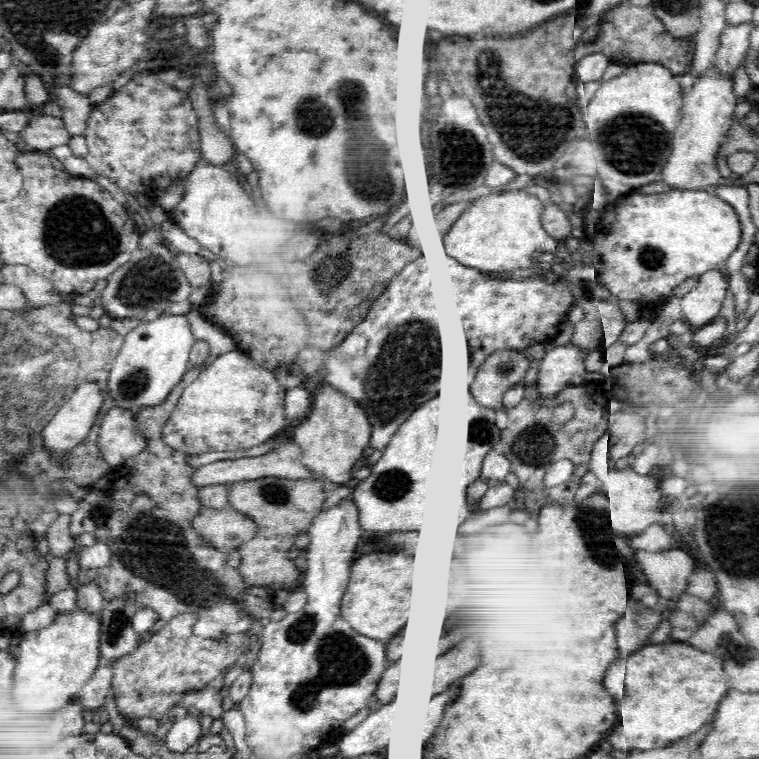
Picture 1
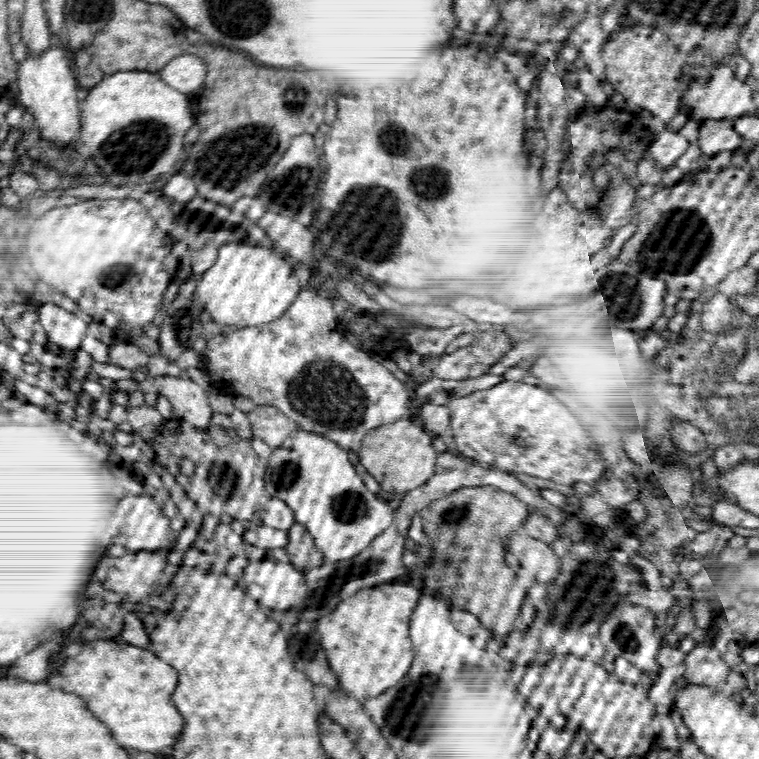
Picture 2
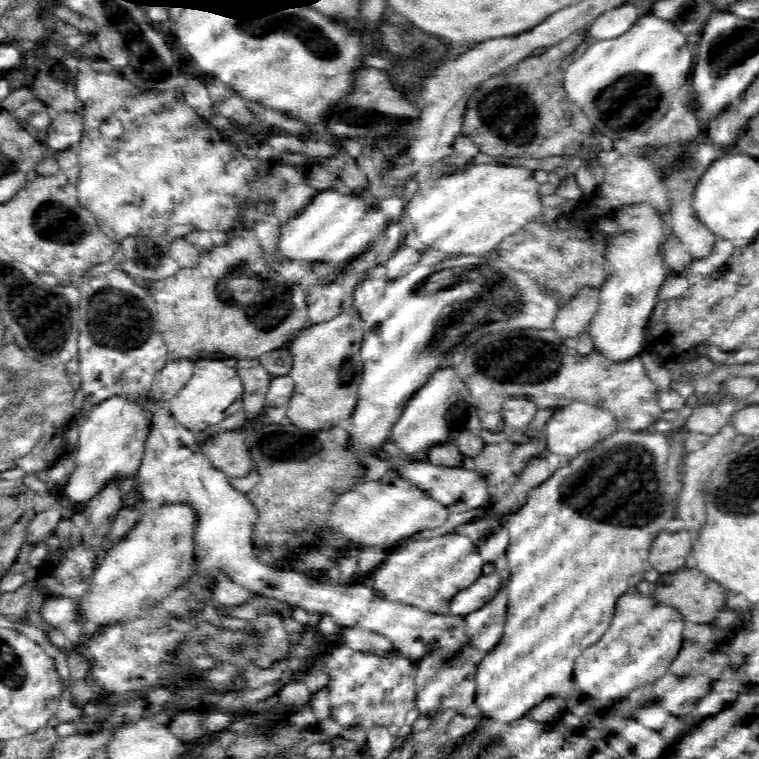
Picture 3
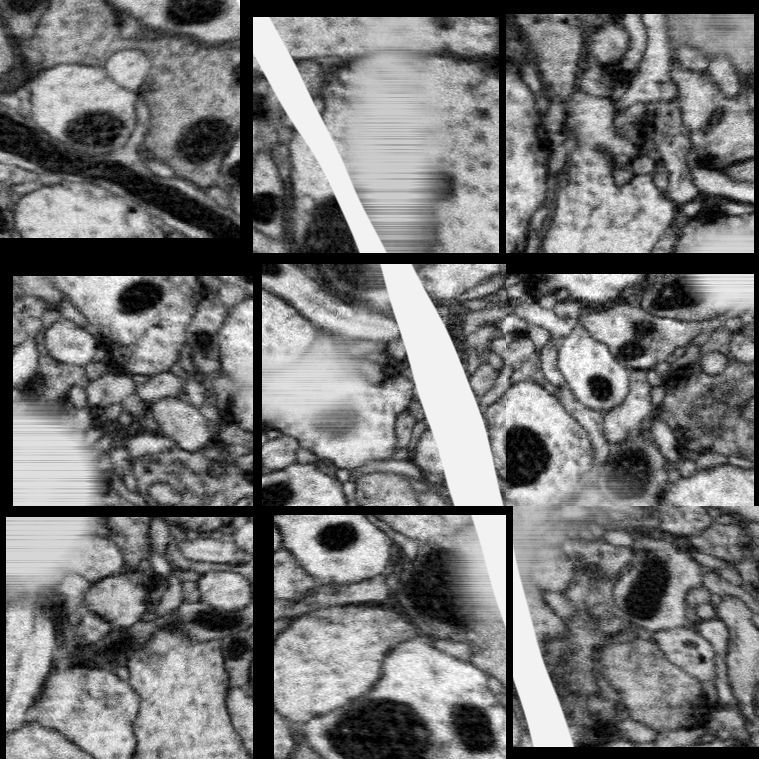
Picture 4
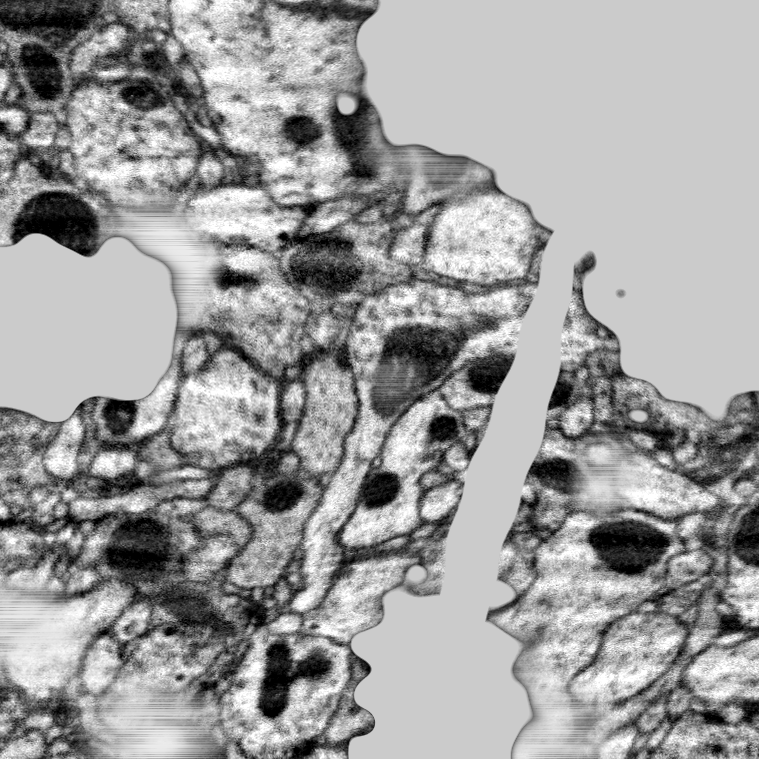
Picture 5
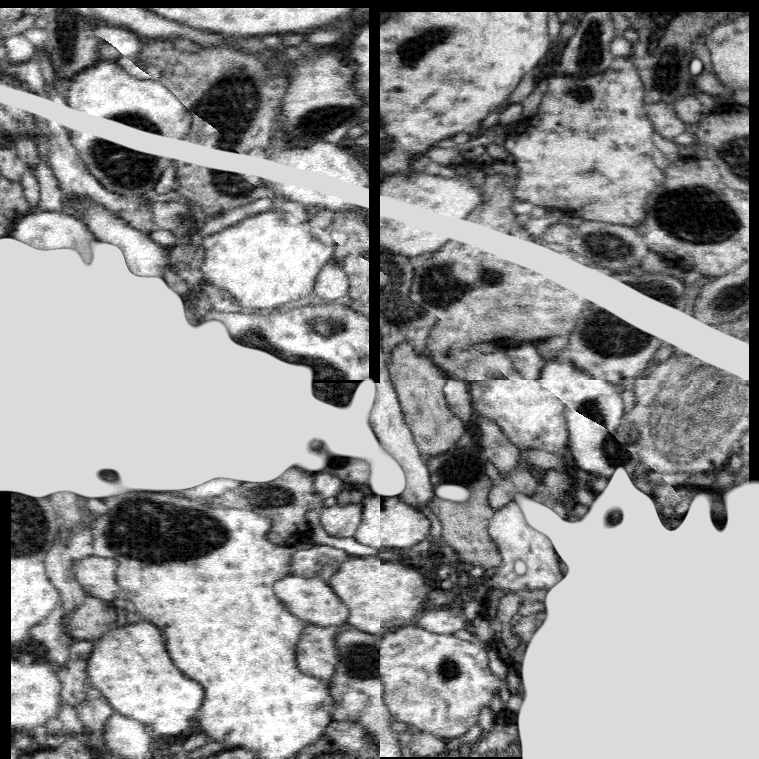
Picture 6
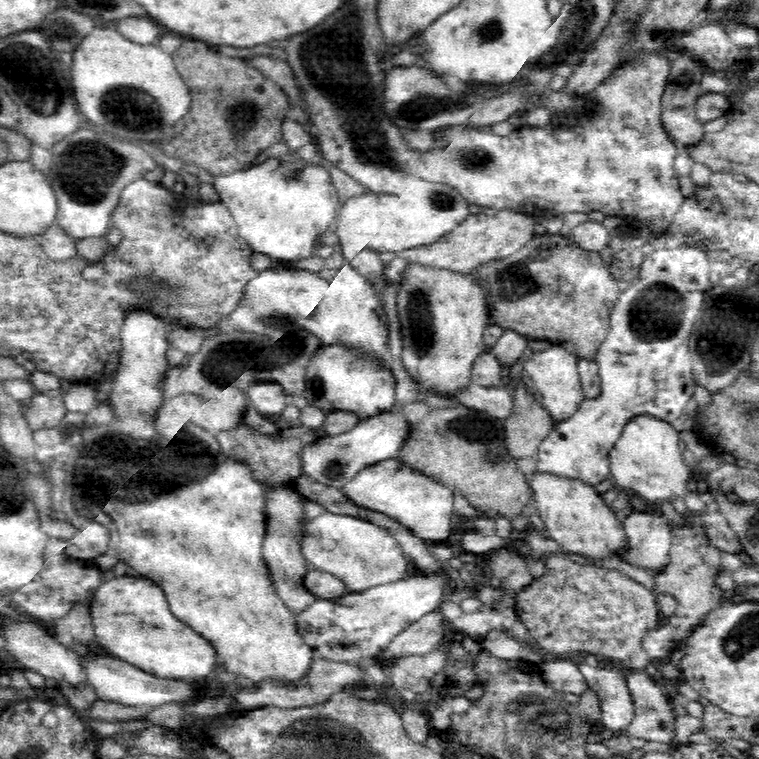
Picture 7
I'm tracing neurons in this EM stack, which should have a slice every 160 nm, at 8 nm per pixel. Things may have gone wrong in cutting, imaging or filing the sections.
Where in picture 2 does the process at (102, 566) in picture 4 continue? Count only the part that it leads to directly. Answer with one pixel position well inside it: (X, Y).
(140, 523)

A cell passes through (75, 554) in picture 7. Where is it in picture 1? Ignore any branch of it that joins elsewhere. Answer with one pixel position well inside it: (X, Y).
(667, 573)

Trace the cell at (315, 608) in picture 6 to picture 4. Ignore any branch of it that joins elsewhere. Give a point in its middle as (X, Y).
(225, 590)

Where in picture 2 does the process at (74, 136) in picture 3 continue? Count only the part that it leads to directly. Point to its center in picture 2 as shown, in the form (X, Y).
(716, 136)

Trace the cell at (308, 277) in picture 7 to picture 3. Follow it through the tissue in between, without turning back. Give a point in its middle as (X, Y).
(419, 321)

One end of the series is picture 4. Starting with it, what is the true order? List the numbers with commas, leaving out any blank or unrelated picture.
4, 2, 1, 5, 6, 3, 7

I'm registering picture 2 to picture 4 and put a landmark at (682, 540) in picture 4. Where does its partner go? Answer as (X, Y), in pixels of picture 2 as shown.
(680, 582)

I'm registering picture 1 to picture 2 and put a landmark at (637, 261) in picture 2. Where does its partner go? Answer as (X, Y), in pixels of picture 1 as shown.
(120, 256)

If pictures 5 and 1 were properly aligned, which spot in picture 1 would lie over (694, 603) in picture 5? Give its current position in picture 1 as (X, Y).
(705, 620)

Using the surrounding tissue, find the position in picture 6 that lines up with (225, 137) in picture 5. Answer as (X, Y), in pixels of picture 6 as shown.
(498, 131)

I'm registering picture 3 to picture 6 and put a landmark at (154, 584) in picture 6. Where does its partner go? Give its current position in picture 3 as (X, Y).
(619, 560)

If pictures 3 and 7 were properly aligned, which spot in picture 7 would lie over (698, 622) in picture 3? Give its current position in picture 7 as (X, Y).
(66, 612)

